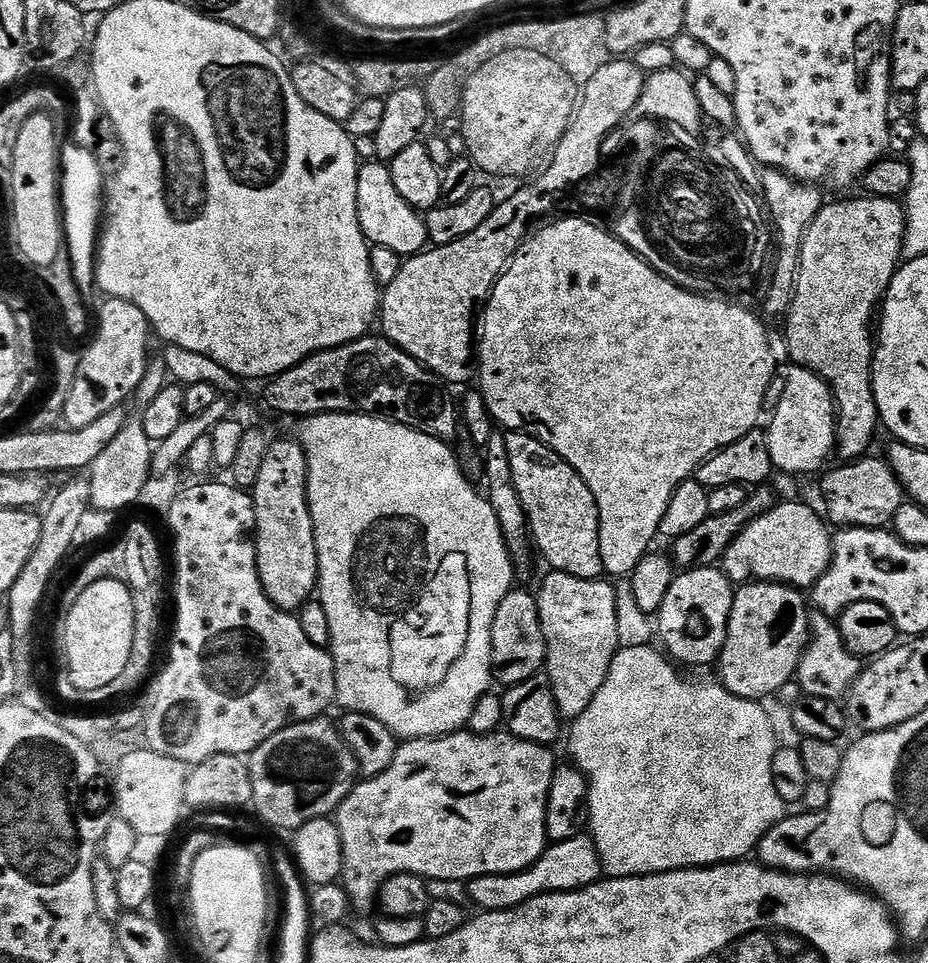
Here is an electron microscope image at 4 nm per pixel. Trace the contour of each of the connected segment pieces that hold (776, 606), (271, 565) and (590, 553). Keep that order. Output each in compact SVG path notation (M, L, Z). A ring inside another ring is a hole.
M749 582L735 589L730 610L730 622L724 649L720 652L718 669L719 683L735 696L747 700L763 701L763 696L772 696L779 688L793 683L796 667L808 645L810 635L810 608L803 591L787 584L770 584L767 582Z
M299 439L276 440L269 443L258 482L250 489L256 511L256 561L258 574L270 602L284 612L295 613L313 599L320 578L320 555L314 538L314 522L308 505L308 459Z
M524 432L507 433L506 454L510 454L510 474L514 474L518 498L522 498L528 515L531 543L539 555L544 555L547 567L574 574L574 578L601 579L605 571L602 550L598 550L598 506L586 482L554 449Z

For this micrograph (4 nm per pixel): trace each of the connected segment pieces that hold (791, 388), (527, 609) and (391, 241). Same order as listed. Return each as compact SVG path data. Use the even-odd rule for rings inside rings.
M795 366L789 369L772 422L766 430L772 465L783 475L819 473L835 447L836 417L832 389L812 371Z
M520 586L513 587L498 605L498 614L494 614L492 679L497 685L504 684L505 689L513 688L541 675L545 671L545 658L546 638L542 634L542 618L535 595Z
M368 162L358 174L358 222L369 245L394 250L402 258L425 251L429 243L428 227L424 225L421 213L398 194L394 186L391 167L384 162Z

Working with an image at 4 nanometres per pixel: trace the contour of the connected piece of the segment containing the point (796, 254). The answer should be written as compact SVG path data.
M764 168L760 173L759 191L764 192L762 200L766 205L767 215L769 217L772 215L776 219L775 235L776 232L780 235L780 257L776 260L776 273L772 276L772 285L768 288L768 296L772 300L791 302L794 298L796 279L800 273L800 247L804 241L804 235L826 203L826 197L819 192L820 190L817 185L793 180L792 177L776 168Z

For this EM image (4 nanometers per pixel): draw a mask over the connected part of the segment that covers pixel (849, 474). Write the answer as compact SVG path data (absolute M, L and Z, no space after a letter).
M868 459L844 462L839 465L841 468L823 473L825 476L820 484L820 492L824 495L825 506L828 507L827 519L833 525L836 523L840 528L887 529L891 525L894 514L898 514L898 510L906 502L906 493L893 476L887 459Z

